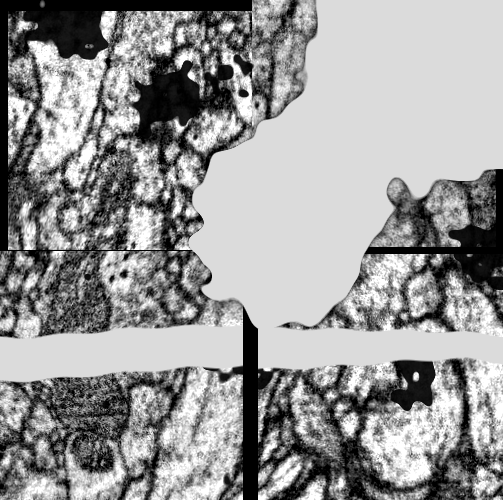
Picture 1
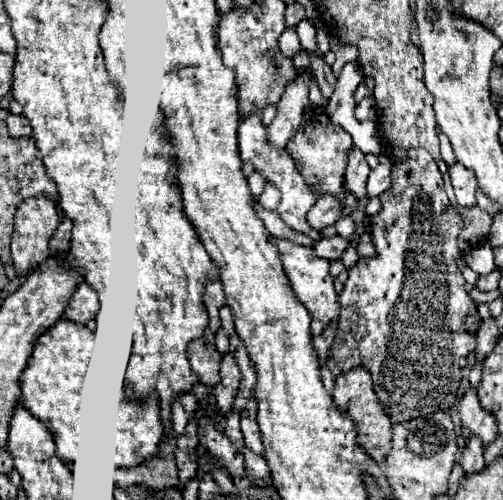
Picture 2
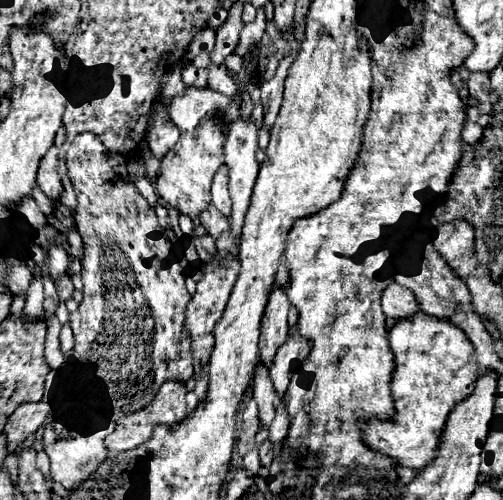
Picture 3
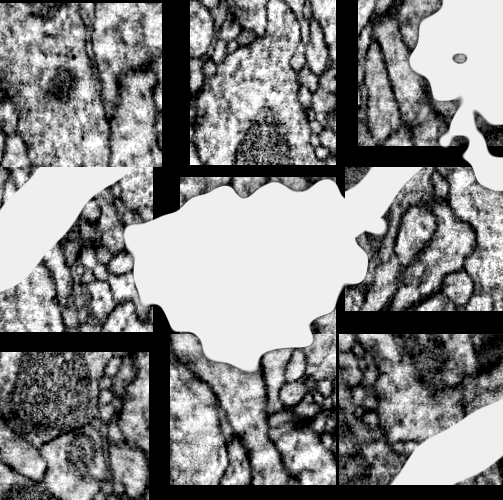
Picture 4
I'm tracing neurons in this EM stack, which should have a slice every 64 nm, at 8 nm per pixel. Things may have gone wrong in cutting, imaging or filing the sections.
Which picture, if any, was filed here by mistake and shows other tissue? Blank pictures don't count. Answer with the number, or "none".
none

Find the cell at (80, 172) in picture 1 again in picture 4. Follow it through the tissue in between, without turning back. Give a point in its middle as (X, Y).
(317, 55)

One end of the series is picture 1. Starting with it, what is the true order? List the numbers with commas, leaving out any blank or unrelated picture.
1, 2, 3, 4

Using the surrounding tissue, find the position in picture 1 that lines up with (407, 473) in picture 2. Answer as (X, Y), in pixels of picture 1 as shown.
(103, 487)

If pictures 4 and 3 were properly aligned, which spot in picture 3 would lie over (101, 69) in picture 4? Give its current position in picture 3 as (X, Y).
(69, 39)

